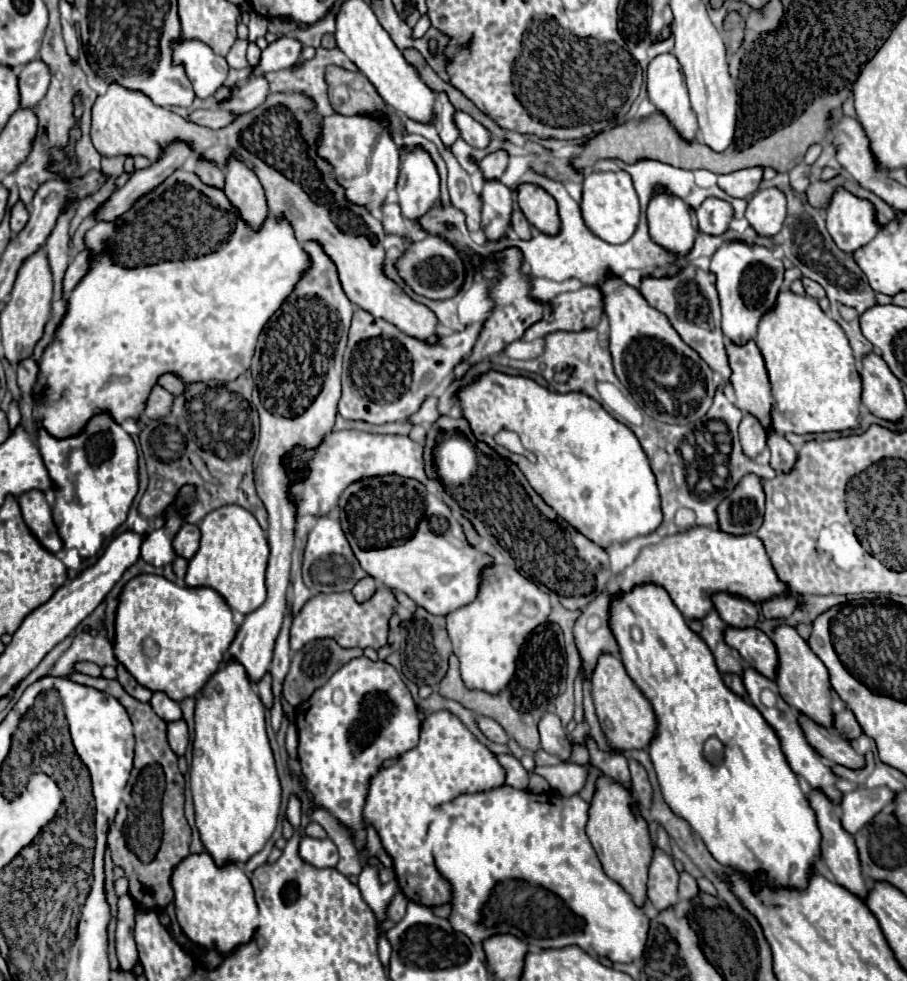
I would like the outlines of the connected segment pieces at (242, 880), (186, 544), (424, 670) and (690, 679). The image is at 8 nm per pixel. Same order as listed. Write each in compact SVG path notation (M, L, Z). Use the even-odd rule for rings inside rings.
M208 852L190 854L174 868L170 884L174 890L178 924L192 942L206 948L216 948L226 956L232 948L248 942L254 934L258 906L252 884L238 864L226 862L218 866Z
M184 524L184 526L178 530L178 534L174 536L174 542L172 542L172 544L174 544L174 550L176 550L178 556L190 560L190 558L196 554L196 550L198 550L198 540L200 540L200 530L198 530L198 526L194 526L194 524Z
M418 608L412 622L408 622L408 626L406 626L406 634L404 634L404 640L400 646L404 680L408 680L416 686L428 684L430 688L436 688L448 672L450 652L452 652L452 644L446 634L446 620L442 616L428 614L424 608Z
M648 582L648 584L636 584L630 592L624 592L622 596L614 598L612 604L610 604L610 630L612 630L614 638L616 638L616 644L620 646L620 660L624 664L624 668L626 668L626 674L634 680L634 684L642 690L642 694L650 700L652 708L654 708L654 714L656 714L656 734L654 734L654 738L652 738L652 742L648 746L648 752L650 752L650 758L652 758L656 774L658 774L662 796L668 802L668 806L672 808L672 812L678 814L678 816L682 816L694 828L694 832L698 832L702 836L702 840L704 840L706 848L710 850L710 854L722 866L726 866L728 870L744 872L744 874L750 874L750 876L754 876L756 872L766 872L768 878L774 882L774 886L806 888L810 870L816 864L816 858L820 856L820 832L818 832L818 826L816 826L814 810L810 808L808 798L800 790L796 774L792 772L792 768L786 762L786 756L780 750L780 740L778 740L776 732L770 728L770 724L764 720L764 716L752 704L744 702L740 696L736 696L724 684L724 680L722 680L722 676L720 676L720 672L716 668L716 662L714 662L714 656L712 656L710 648L706 646L706 642L694 630L690 630L690 626L686 624L682 612L678 612L678 608L674 606L670 594L662 586L652 584L652 582ZM708 738L718 738L724 744L724 748L728 750L728 752L724 752L724 760L722 760L720 766L716 766L716 764L712 764L710 760L704 758L702 748L704 748L704 742Z

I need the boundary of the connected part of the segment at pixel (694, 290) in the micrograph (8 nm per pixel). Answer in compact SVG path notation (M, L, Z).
M686 264L674 276L660 276L660 278L654 278L650 274L642 276L638 290L652 308L660 310L670 320L674 330L690 348L694 348L712 370L720 372L724 380L728 380L730 366L726 360L724 334L720 328L720 302L716 292L716 276L698 266Z

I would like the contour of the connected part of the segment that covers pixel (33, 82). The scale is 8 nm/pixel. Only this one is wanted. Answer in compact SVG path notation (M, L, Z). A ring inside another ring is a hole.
M36 58L30 64L16 68L16 72L20 80L20 106L34 108L46 96L50 84L50 68L46 62Z

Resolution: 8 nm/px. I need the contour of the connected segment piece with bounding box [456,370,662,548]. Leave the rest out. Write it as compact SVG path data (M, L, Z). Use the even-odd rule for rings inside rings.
M488 370L474 378L472 384L462 386L456 392L458 406L462 410L462 418L468 420L472 434L476 440L486 442L490 448L494 448L500 456L512 460L518 464L518 468L528 478L530 486L562 516L568 524L578 528L586 538L596 542L598 546L608 546L610 542L626 542L638 536L646 536L654 532L662 522L662 510L660 510L660 496L656 478L652 476L648 458L632 434L628 426L614 420L596 400L582 392L568 392L558 394L550 392L548 388L536 384L530 378L522 376L508 376L496 370ZM500 430L512 430L520 436L526 450L530 450L536 456L536 462L528 462L522 456L514 456L502 446L496 444L494 436Z

